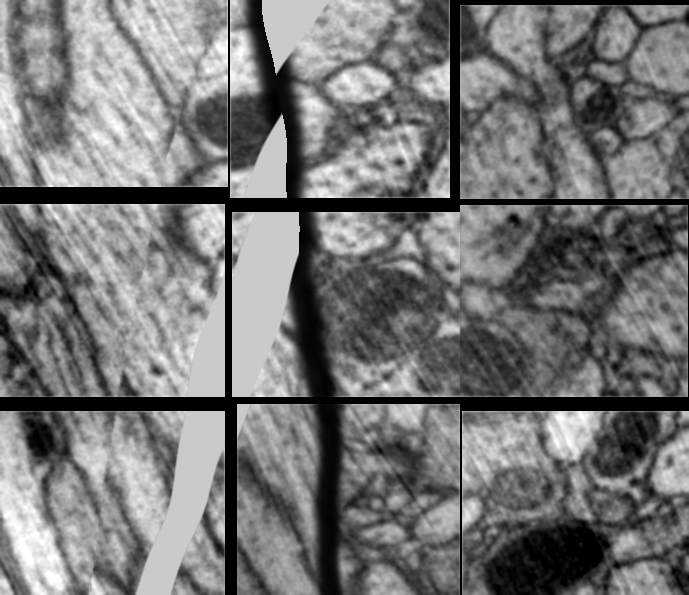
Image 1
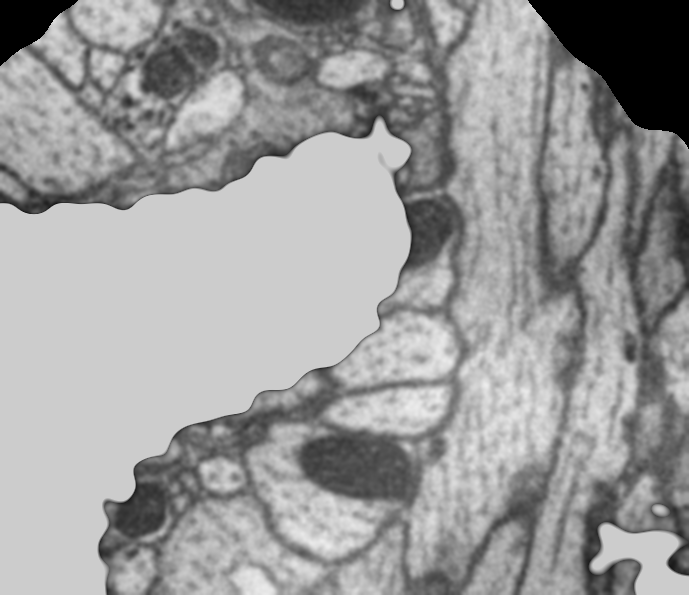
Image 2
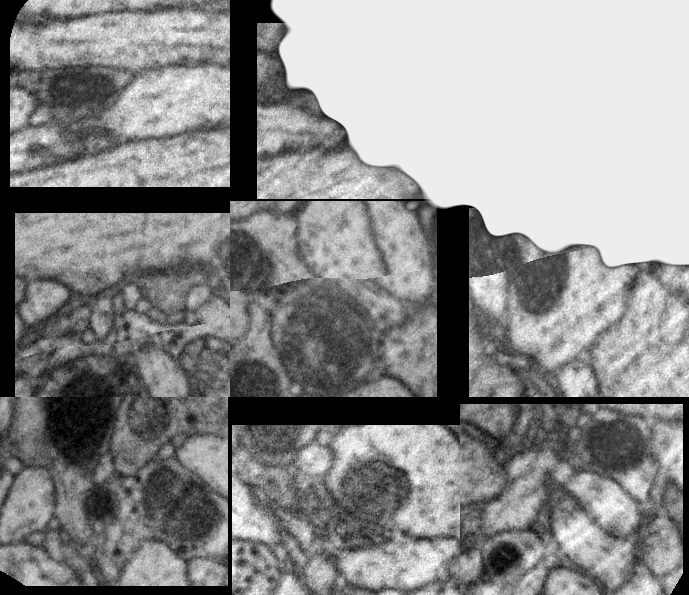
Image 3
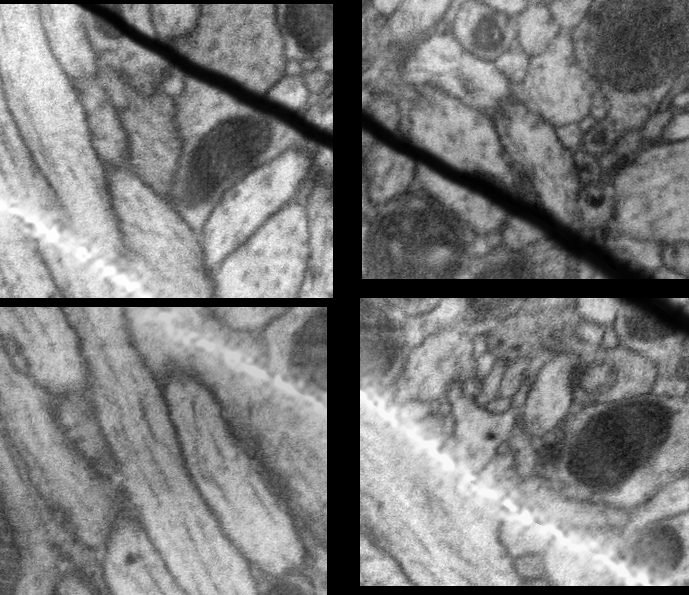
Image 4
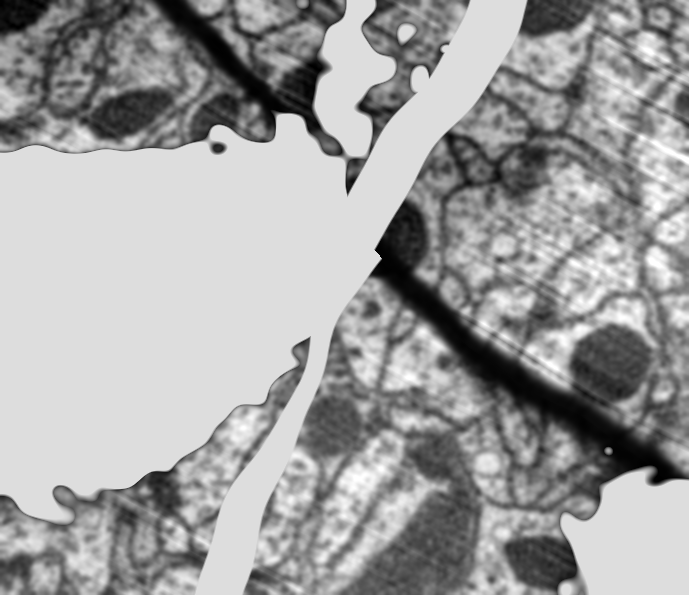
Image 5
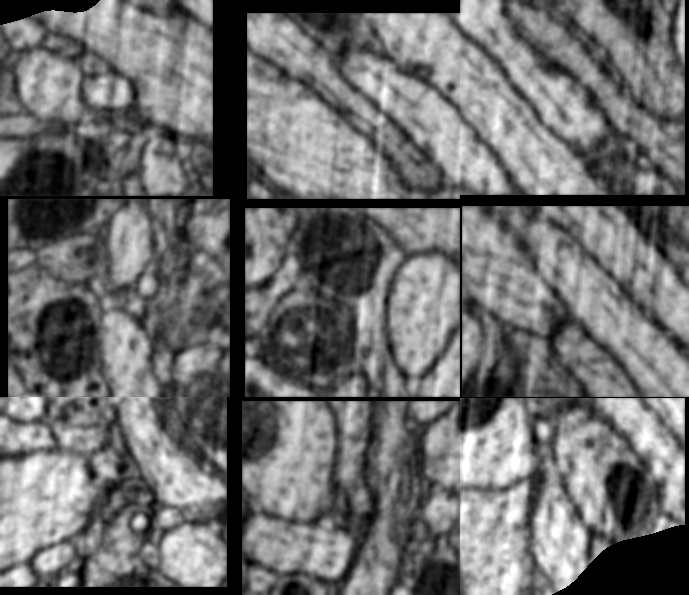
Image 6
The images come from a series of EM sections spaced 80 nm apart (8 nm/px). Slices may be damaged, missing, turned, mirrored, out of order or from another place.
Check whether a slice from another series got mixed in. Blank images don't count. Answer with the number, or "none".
5

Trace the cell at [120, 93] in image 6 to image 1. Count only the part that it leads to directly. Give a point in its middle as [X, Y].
[385, 590]

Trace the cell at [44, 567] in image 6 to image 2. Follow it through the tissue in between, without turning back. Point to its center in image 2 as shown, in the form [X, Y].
[8, 185]

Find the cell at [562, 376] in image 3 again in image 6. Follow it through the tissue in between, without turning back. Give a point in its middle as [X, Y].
[441, 509]

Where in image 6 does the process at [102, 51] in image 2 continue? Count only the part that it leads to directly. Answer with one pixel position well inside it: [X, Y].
[25, 403]

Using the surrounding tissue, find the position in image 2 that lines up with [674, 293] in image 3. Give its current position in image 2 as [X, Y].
[275, 589]

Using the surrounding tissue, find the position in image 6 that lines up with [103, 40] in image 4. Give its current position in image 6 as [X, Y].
[632, 462]

